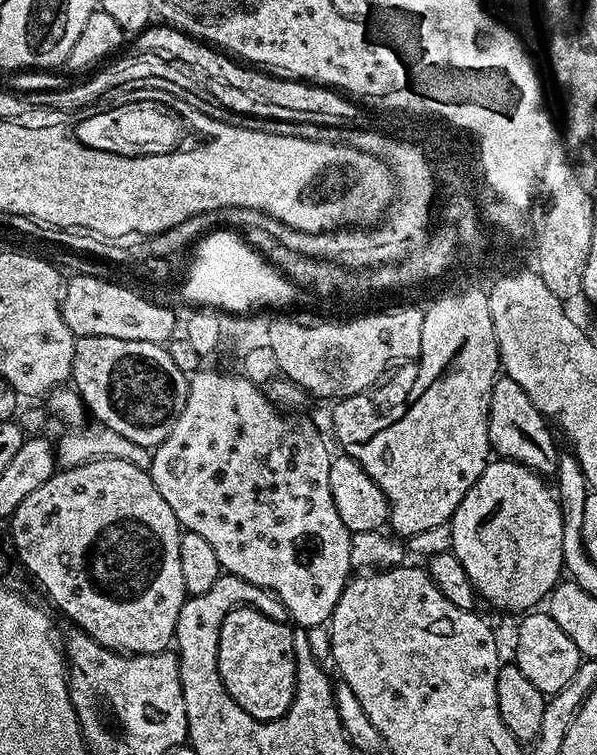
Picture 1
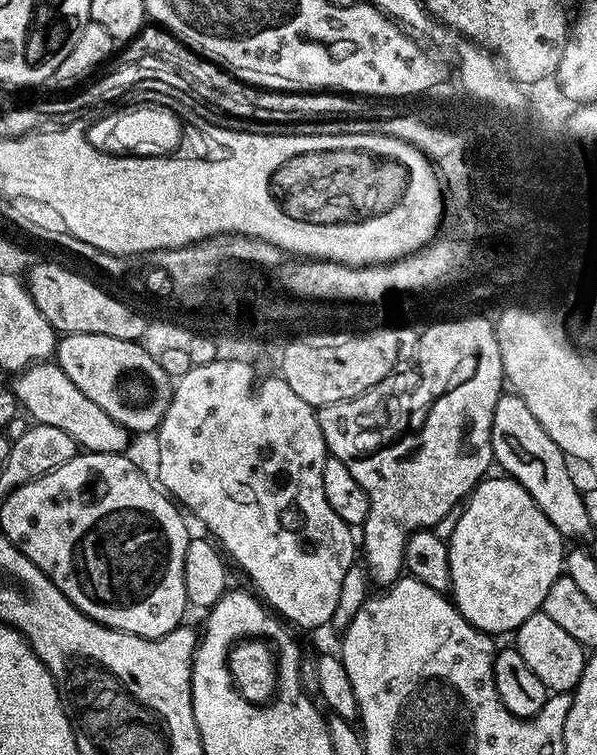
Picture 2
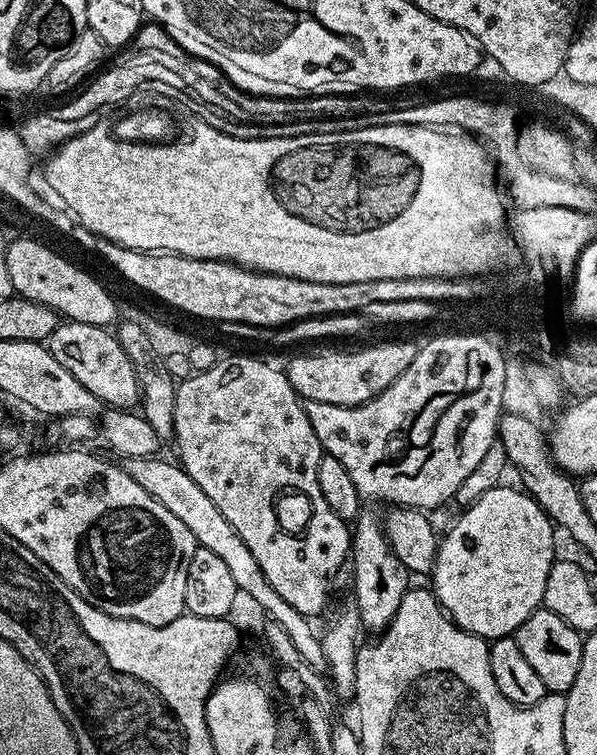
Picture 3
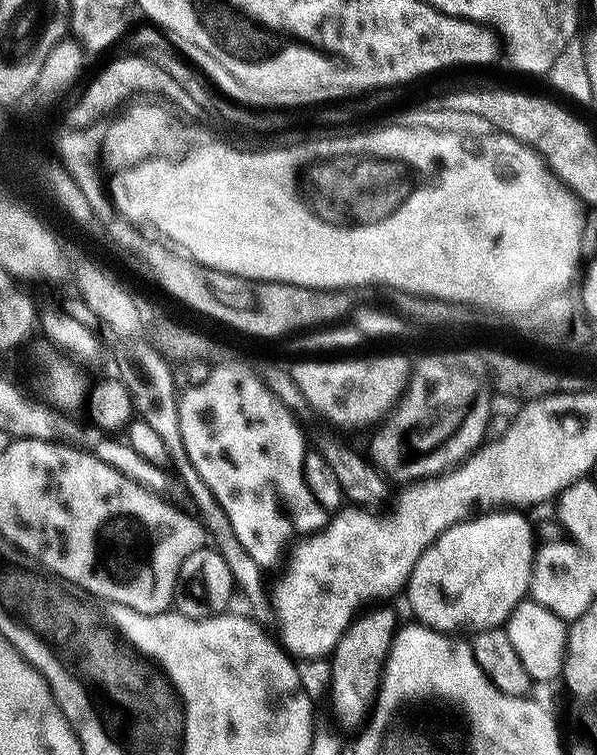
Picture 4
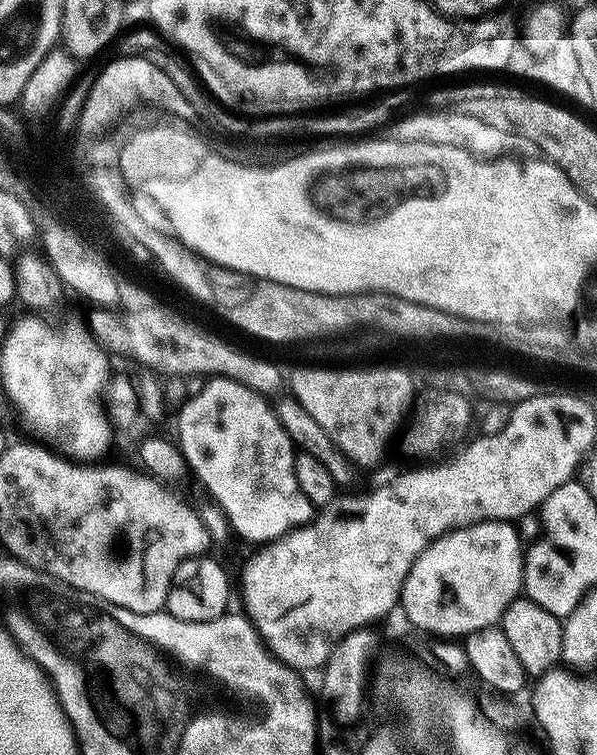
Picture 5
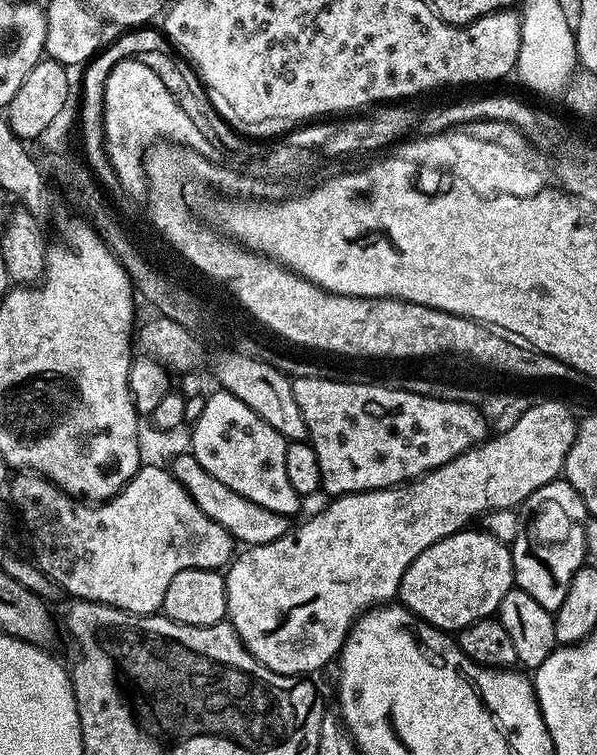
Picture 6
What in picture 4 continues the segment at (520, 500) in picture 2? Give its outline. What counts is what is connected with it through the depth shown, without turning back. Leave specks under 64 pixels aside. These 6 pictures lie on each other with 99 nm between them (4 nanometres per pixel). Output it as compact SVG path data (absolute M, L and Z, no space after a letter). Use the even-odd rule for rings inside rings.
M493 510L477 514L446 530L418 558L406 585L408 604L417 621L445 634L469 628L475 634L487 628L507 625L510 614L529 595L532 587L532 562L538 545L532 537L532 524L520 510Z

